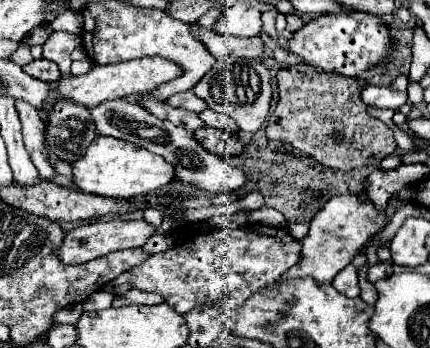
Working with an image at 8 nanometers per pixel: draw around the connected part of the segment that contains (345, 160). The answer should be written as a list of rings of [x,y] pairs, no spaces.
[[[298,63],[298,65],[280,69],[276,75],[276,81],[278,81],[278,91],[280,91],[280,101],[266,125],[268,139],[288,141],[294,149],[302,151],[304,155],[312,157],[314,161],[322,163],[324,167],[340,169],[340,171],[350,171],[350,169],[358,169],[364,165],[378,167],[384,157],[392,155],[396,151],[398,145],[394,139],[394,131],[386,123],[382,123],[366,113],[366,103],[362,101],[360,93],[362,93],[362,85],[368,85],[368,79],[320,73],[310,65]]]

